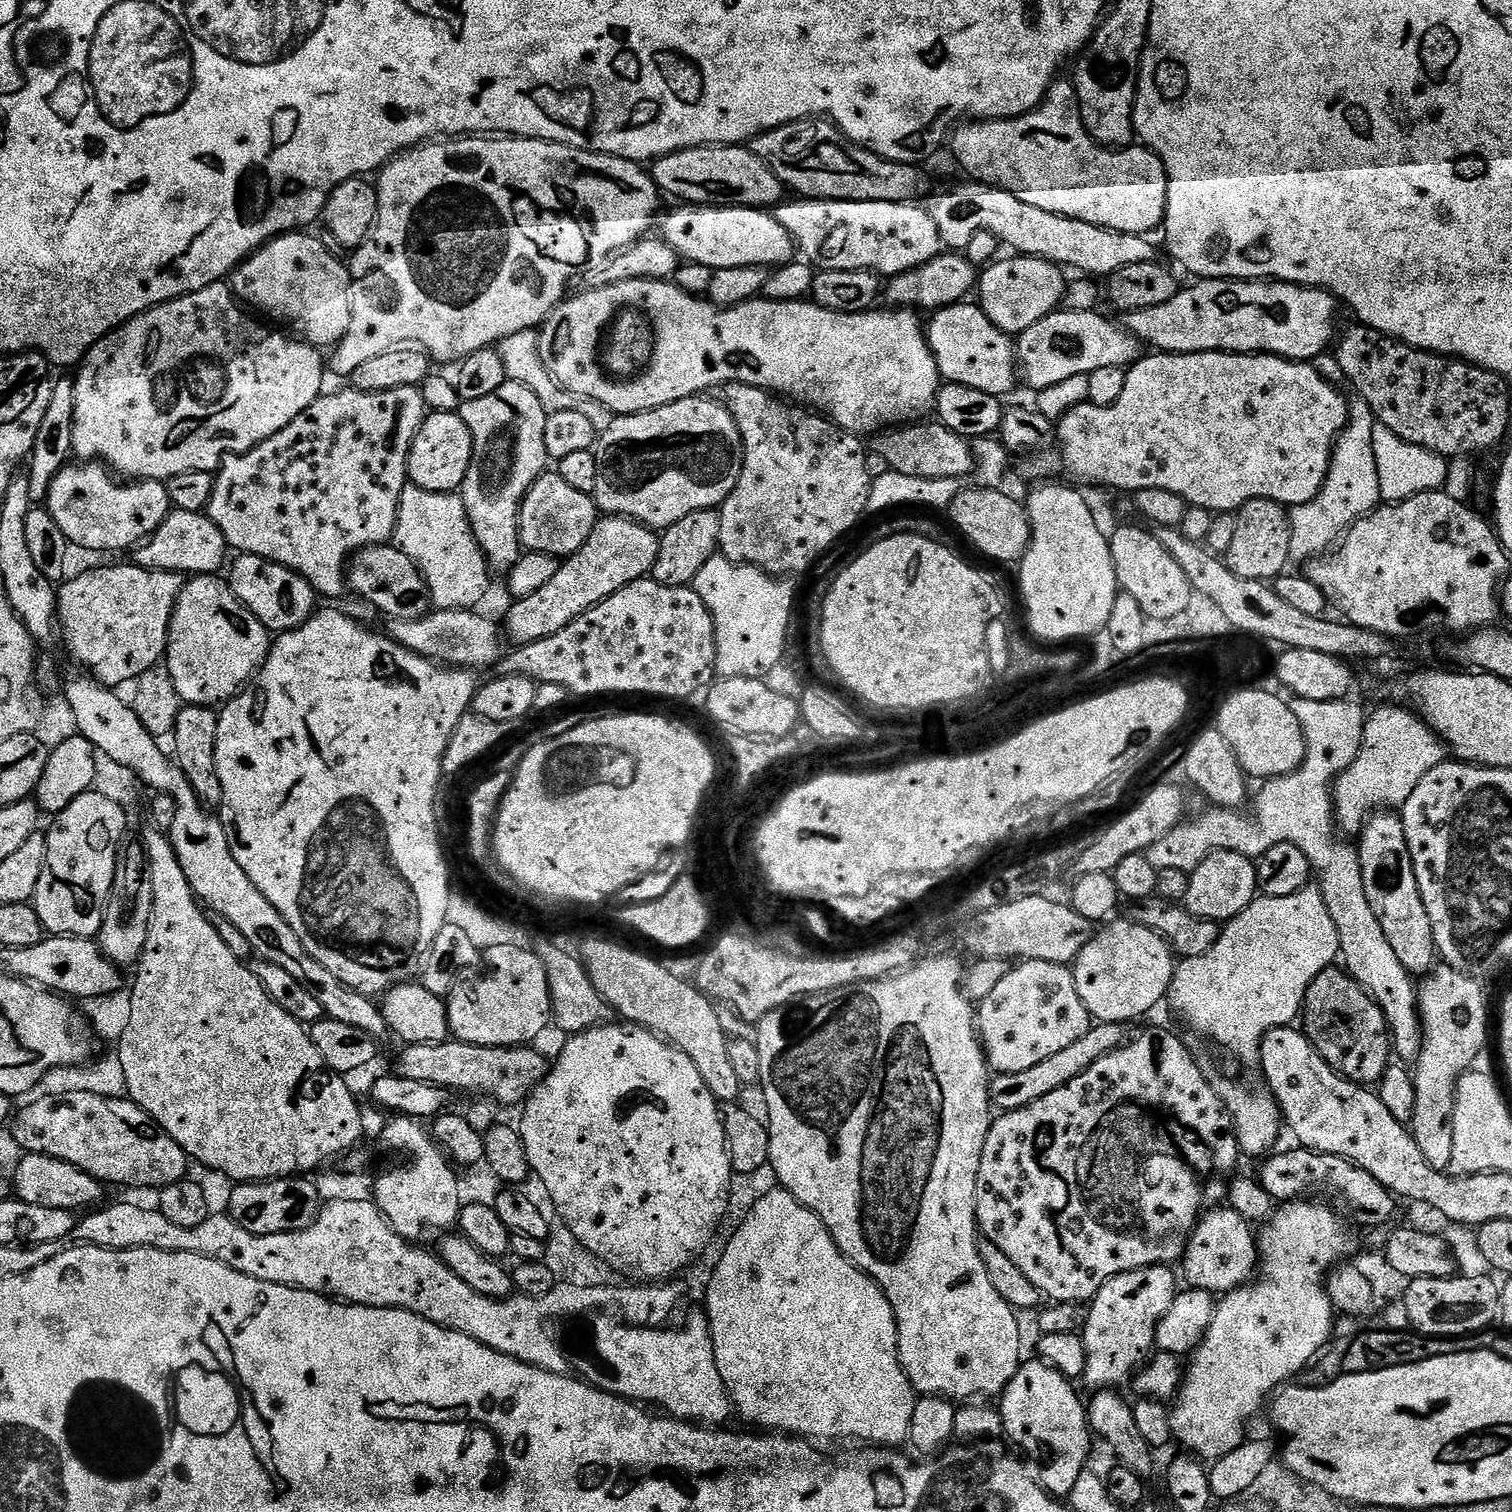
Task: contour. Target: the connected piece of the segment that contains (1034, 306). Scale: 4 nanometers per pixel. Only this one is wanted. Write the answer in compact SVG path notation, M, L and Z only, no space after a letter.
M1037 256L1011 257L1013 260L997 259L987 265L978 276L978 303L990 322L998 330L1019 334L1030 330L1034 322L1042 322L1051 312L1057 311L1065 299L1066 279L1061 265Z

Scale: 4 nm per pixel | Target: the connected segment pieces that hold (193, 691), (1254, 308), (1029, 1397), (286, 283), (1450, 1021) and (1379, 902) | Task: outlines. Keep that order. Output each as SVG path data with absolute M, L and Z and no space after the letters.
M216 574L192 576L180 591L176 613L172 615L166 665L177 694L188 706L220 706L237 696L259 672L272 648L273 637L268 628L262 626L253 612L234 595L231 583L227 579L219 580L220 578Z
M1206 280L1195 281L1193 288L1181 287L1170 302L1127 313L1123 327L1140 339L1141 345L1160 354L1181 352L1239 352L1267 354L1284 360L1312 362L1325 355L1337 335L1336 308L1338 301L1323 288L1307 288L1301 284L1287 284L1281 280Z
M1039 1358L1021 1363L1020 1369L1010 1378L998 1400L998 1411L1004 1423L1004 1436L1012 1439L1018 1447L1024 1448L1028 1456L1033 1456L1044 1469L1038 1473L1038 1479L1054 1498L1066 1498L1070 1490L1074 1490L1074 1482L1089 1467L1088 1455L1092 1452L1094 1433L1088 1426L1088 1410L1082 1403L1080 1396L1075 1392L1073 1381L1054 1370Z
M297 230L278 236L275 240L269 240L263 248L252 253L239 268L231 273L230 287L241 301L249 300L257 308L255 309L257 313L265 312L269 316L267 317L269 321L277 320L272 322L287 326L297 337L307 340L309 344L335 346L340 343L346 330L350 330L352 277L349 269L345 265L343 268L339 264L341 261L327 252L319 238L315 235L313 237L304 235L308 234Z
M1440 966L1419 985L1418 1007L1420 1009L1420 1026L1422 1039L1420 1055L1415 1061L1413 1086L1416 1087L1416 1101L1410 1131L1422 1158L1435 1172L1447 1173L1452 1167L1454 1158L1454 1106L1456 1104L1456 1082L1473 1067L1476 1055L1484 1048L1488 1040L1488 1004L1484 1001L1484 992L1479 983L1464 976L1453 968Z
M1381 810L1369 816L1364 829L1358 833L1358 840L1362 882L1366 886L1366 902L1370 902L1370 910L1374 910L1374 918L1378 918L1382 934L1386 934L1386 942L1390 942L1398 962L1402 962L1402 966L1406 966L1406 970L1411 972L1413 977L1427 977L1437 967L1438 953L1432 940L1430 914L1426 914L1426 906L1422 902L1422 894L1414 878L1414 866L1410 862L1410 850L1406 846L1406 834L1399 815L1392 810Z

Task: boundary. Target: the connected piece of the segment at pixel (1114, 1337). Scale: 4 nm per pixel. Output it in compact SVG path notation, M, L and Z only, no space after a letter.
M1155 1264L1138 1270L1130 1270L1126 1274L1118 1274L1110 1278L1098 1290L1095 1300L1088 1308L1088 1317L1082 1329L1086 1346L1086 1370L1083 1383L1088 1383L1092 1390L1116 1390L1135 1377L1138 1369L1149 1359L1156 1348L1156 1323L1170 1310L1178 1291L1176 1276L1167 1264Z

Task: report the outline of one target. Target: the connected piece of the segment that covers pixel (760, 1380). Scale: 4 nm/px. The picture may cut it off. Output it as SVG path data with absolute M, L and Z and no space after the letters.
M777 1186L772 1192L766 1194L757 1205L754 1206L744 1220L739 1221L736 1233L728 1240L728 1245L724 1248L724 1257L720 1261L715 1261L713 1270L713 1280L709 1284L706 1299L706 1315L708 1325L712 1331L712 1341L714 1342L714 1358L718 1362L718 1374L722 1374L722 1382L728 1391L728 1397L732 1399L735 1411L738 1416L744 1420L749 1420L752 1424L757 1424L757 1429L771 1430L776 1434L787 1434L797 1438L803 1438L809 1442L820 1442L816 1440L864 1440L868 1446L900 1446L903 1445L908 1438L910 1430L910 1418L914 1418L914 1406L918 1399L918 1393L913 1388L910 1378L906 1378L906 1370L902 1370L900 1365L900 1355L898 1354L898 1334L896 1333L896 1319L894 1318L894 1310L890 1306L890 1302L886 1298L886 1294L878 1285L873 1282L872 1277L867 1276L861 1268L855 1268L846 1257L840 1253L840 1248L834 1242L832 1235L826 1230L826 1226L812 1213L806 1206L802 1206L802 1202L798 1202L798 1198L794 1198L790 1193L785 1192L783 1188Z

